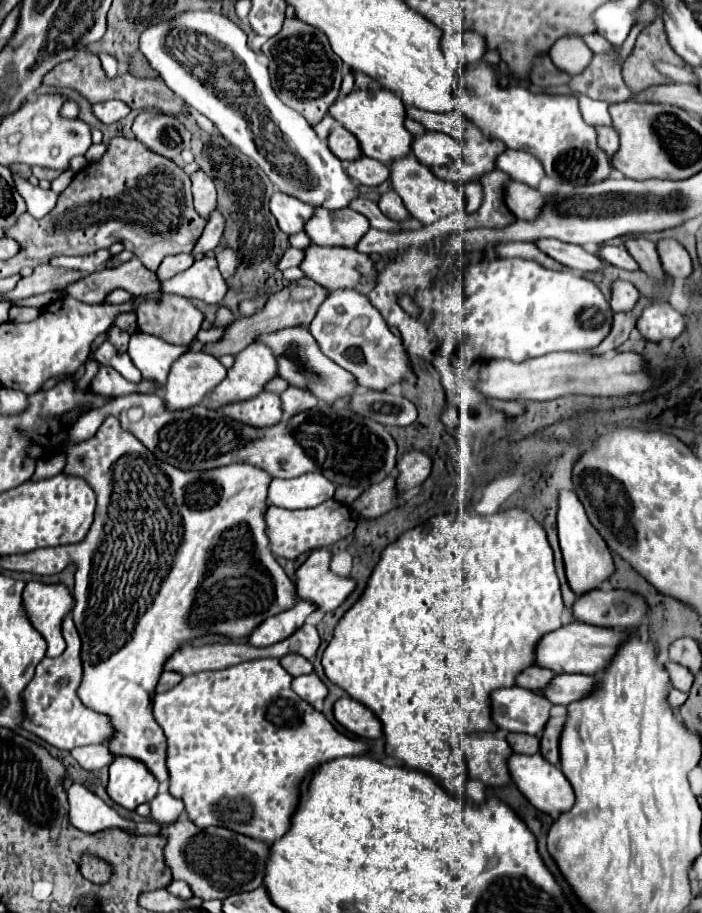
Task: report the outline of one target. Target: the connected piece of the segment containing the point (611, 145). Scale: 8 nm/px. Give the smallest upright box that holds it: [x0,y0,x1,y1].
[594,125,618,157]

